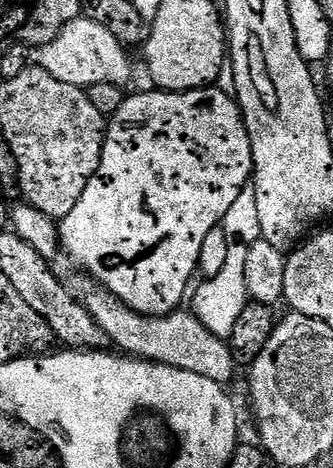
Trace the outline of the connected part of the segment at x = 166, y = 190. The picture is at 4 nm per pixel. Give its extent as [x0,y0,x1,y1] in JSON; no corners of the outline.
[58,87,254,317]

